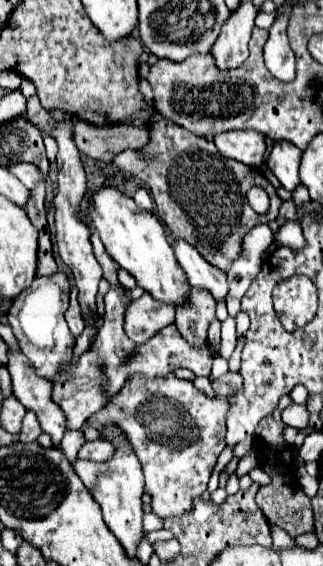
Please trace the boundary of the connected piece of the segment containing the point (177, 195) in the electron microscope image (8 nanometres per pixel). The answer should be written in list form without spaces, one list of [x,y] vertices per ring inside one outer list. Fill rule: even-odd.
[[[149,108],[149,112],[151,140],[145,146],[143,154],[149,156],[151,162],[145,164],[141,156],[137,156],[139,152],[129,148],[115,156],[115,164],[135,180],[143,180],[143,184],[149,186],[157,214],[167,226],[171,240],[185,240],[193,244],[209,264],[227,272],[229,264],[241,254],[241,240],[245,232],[249,232],[257,224],[269,224],[271,220],[275,220],[281,198],[255,168],[221,156],[213,142],[185,132],[185,128],[169,122],[157,110]],[[251,186],[261,186],[271,198],[271,208],[263,216],[247,206],[245,194]]]

